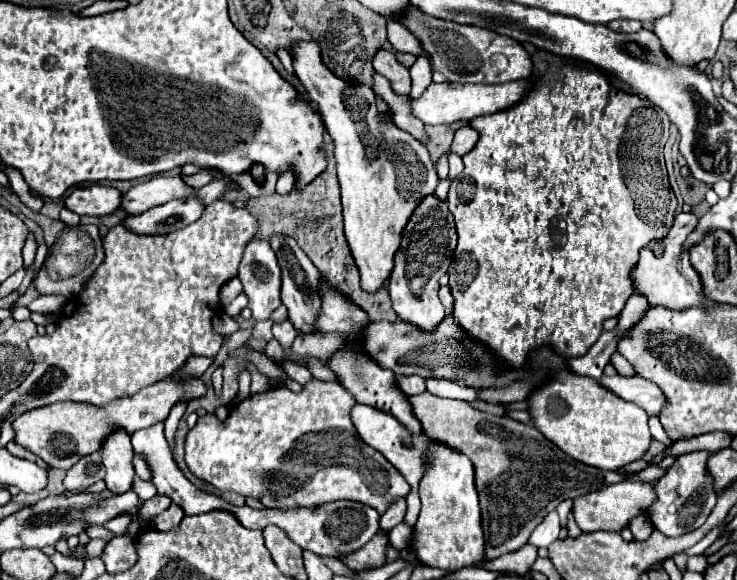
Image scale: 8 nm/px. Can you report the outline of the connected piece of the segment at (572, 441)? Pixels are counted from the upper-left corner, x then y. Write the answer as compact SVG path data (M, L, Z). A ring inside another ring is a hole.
M549 347L533 351L529 365L533 371L553 369L553 381L545 381L545 385L531 393L529 413L533 417L533 425L559 449L565 449L565 453L577 457L577 461L585 465L607 471L617 471L647 453L653 437L647 425L649 415L641 407L621 401L617 395L601 389L601 385L591 377L573 377L573 373L565 373L565 369L561 371L565 359L557 357Z

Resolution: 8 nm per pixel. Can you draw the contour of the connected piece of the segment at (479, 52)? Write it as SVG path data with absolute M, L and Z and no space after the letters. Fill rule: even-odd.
M411 9L405 13L405 21L401 21L415 37L419 37L423 49L431 55L435 71L443 73L449 81L457 83L507 83L529 79L533 73L533 59L525 51L519 41L511 37L501 37L499 33L487 29L473 29L473 25L453 25L451 21L437 21L437 17L425 17L425 13ZM493 55L505 55L509 59L507 71L497 71L491 65Z

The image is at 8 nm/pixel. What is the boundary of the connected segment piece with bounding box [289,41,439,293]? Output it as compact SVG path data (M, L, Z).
M297 41L289 49L295 75L305 85L319 109L327 133L335 143L337 177L341 185L345 239L361 275L361 289L375 293L391 277L401 233L413 209L435 191L439 177L429 159L427 147L393 123L383 123L375 107L373 89L353 85L335 77L321 61L315 41Z

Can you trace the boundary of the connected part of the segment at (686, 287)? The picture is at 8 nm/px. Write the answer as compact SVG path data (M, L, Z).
M677 213L673 227L669 229L669 235L663 241L653 241L653 245L665 245L663 257L657 259L649 247L645 247L641 251L637 269L633 269L633 281L635 281L635 287L641 293L645 293L649 297L649 301L653 301L653 305L663 305L663 307L675 309L675 311L681 311L681 309L693 307L693 305L705 305L705 297L699 289L697 273L689 265L689 255L681 253L681 241L685 241L685 237L689 235L693 221L697 221L697 217L693 213Z

